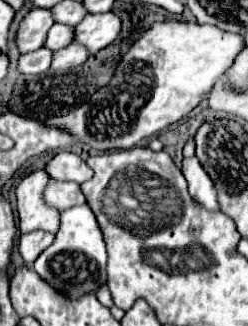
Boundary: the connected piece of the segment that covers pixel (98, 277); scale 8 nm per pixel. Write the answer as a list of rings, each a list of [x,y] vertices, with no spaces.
[[[83,204],[61,212],[61,224],[55,234],[55,240],[35,260],[35,272],[51,286],[65,292],[69,298],[77,298],[81,294],[95,292],[101,284],[107,282],[105,264],[107,264],[107,250],[103,234],[91,208]]]

